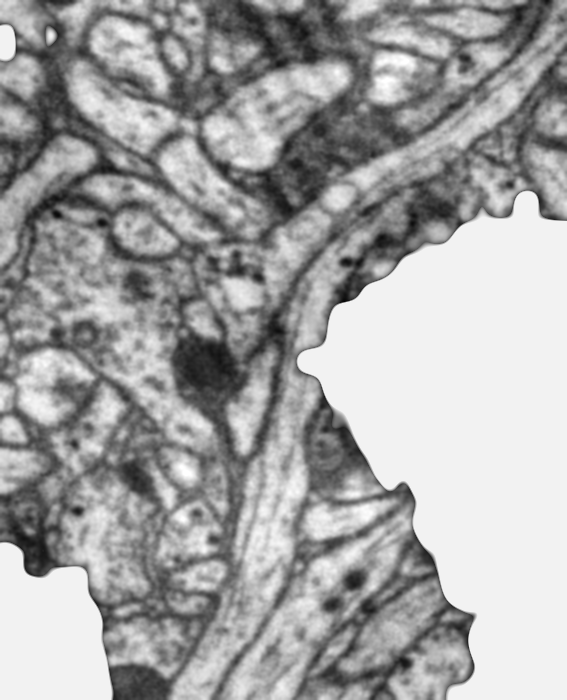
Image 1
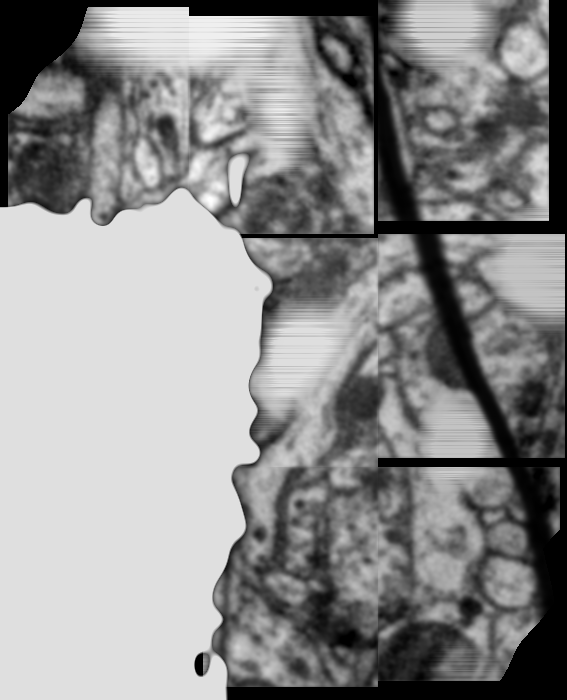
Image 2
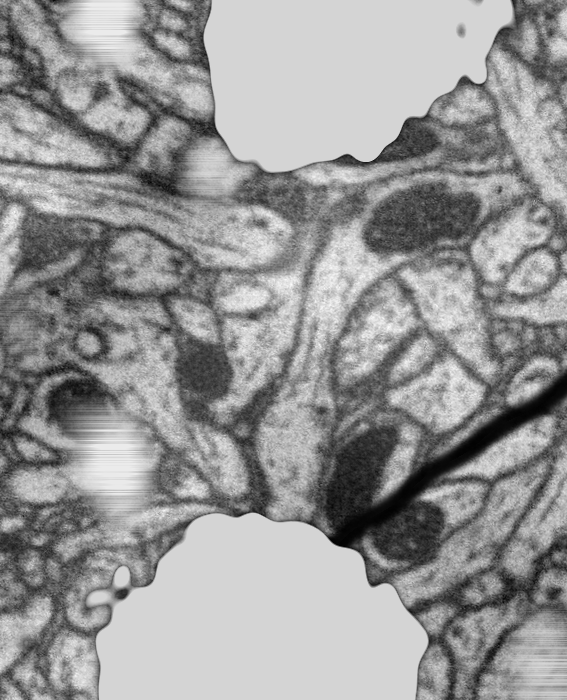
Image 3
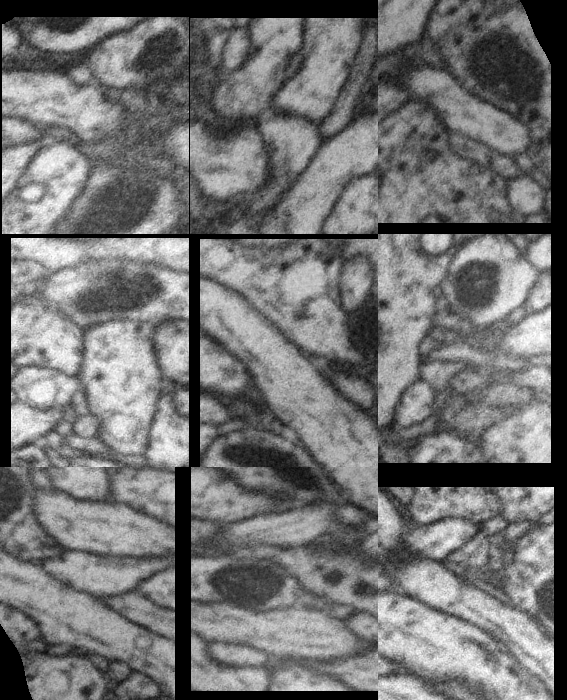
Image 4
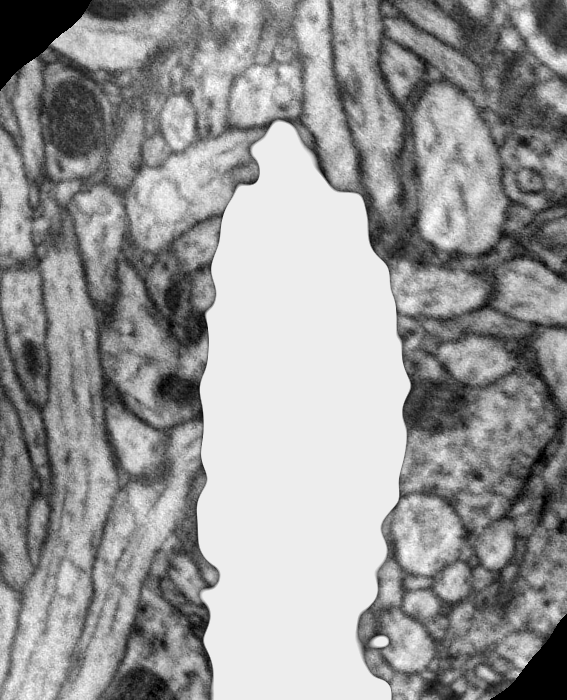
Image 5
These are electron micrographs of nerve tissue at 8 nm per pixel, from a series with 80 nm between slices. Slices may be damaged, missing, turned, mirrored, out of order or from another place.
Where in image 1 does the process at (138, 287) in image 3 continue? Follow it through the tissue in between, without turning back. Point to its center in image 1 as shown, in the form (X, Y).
(134, 228)

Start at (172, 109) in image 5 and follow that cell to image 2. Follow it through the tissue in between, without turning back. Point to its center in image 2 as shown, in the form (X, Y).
(147, 159)

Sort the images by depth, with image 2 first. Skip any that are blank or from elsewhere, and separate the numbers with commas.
2, 5, 1, 4, 3

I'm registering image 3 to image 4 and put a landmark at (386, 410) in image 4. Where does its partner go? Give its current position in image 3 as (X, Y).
(216, 473)

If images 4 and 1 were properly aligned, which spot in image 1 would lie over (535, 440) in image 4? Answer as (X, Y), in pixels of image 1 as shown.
(91, 560)

